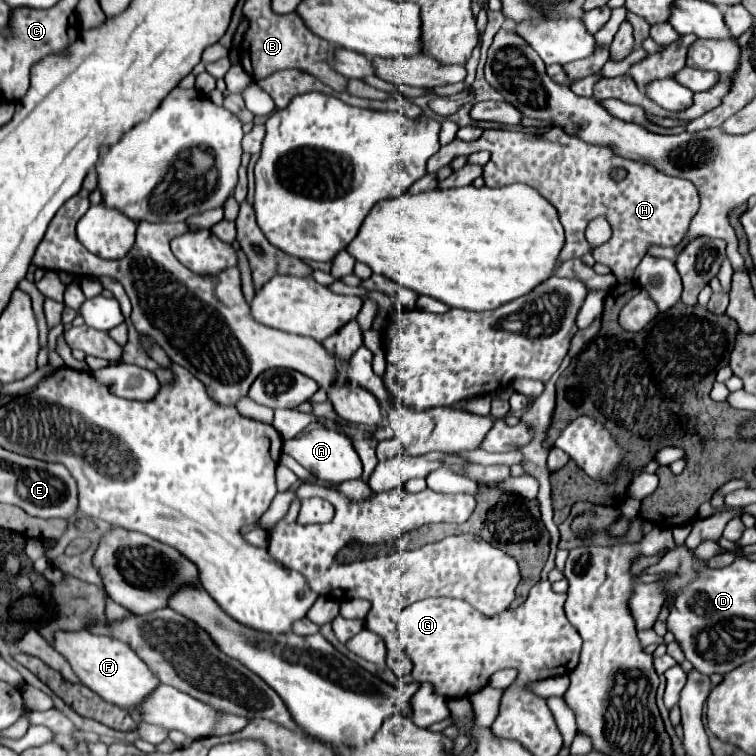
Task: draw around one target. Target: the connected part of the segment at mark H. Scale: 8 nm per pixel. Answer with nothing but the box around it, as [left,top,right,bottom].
[428,127,698,283]

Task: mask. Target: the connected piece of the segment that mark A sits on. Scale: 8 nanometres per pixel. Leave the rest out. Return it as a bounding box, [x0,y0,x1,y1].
[282,429,362,483]

